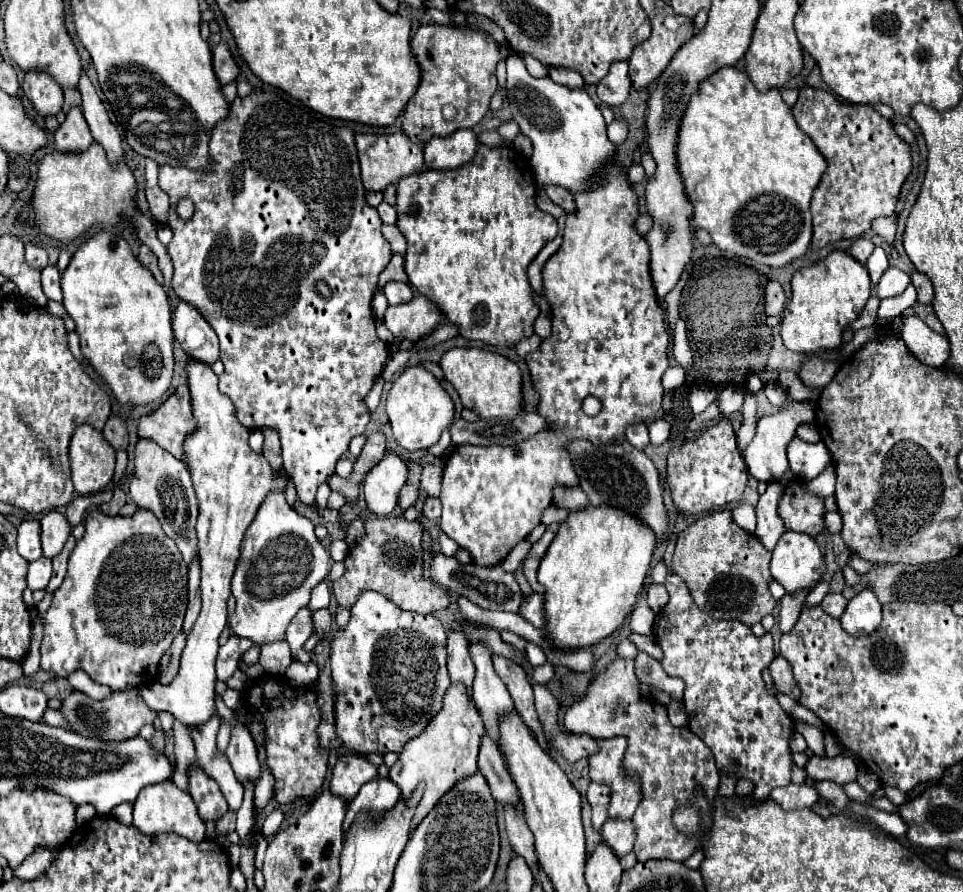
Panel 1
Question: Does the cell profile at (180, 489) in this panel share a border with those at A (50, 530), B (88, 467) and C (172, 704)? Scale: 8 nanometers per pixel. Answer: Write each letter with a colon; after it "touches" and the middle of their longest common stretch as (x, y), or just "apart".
A: apart
B: apart
C: touches (197, 507)

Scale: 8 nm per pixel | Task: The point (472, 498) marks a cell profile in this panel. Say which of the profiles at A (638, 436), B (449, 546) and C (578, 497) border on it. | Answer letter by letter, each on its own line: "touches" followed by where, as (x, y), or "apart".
A: touches (632, 425)
B: touches (450, 538)
C: touches (563, 487)

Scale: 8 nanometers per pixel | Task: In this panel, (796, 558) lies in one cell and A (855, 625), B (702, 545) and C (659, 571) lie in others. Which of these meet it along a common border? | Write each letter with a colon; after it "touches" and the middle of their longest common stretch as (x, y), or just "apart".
A: apart
B: touches (769, 566)
C: apart

